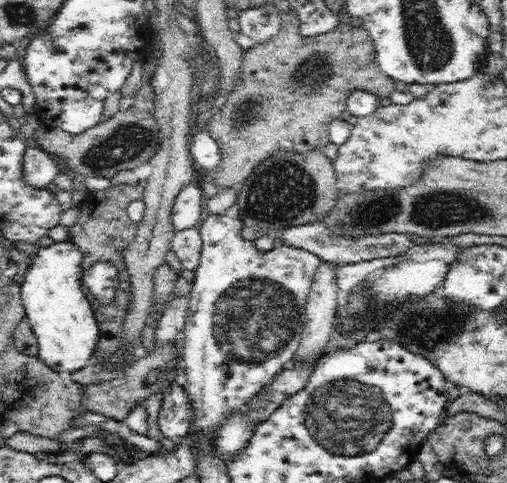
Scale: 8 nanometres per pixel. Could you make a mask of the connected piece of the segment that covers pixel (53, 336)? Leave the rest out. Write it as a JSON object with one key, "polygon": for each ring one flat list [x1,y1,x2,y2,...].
{"polygon":[[71,240,40,246,25,272,19,292,25,318,38,341,38,358,54,372,64,375,82,370,88,364,100,338,93,309,81,288,87,274,82,262,81,251]]}

